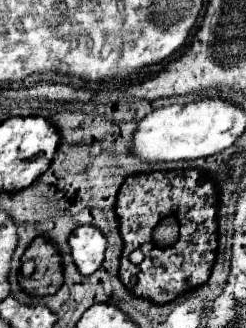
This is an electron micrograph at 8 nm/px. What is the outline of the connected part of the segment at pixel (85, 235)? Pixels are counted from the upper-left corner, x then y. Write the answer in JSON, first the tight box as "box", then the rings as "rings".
{"box":[70,225,106,275],"rings":[[[80,225],[70,233],[70,249],[72,249],[72,259],[82,275],[92,275],[100,263],[104,261],[104,251],[106,251],[106,239],[104,235],[92,227],[92,225]]]}

